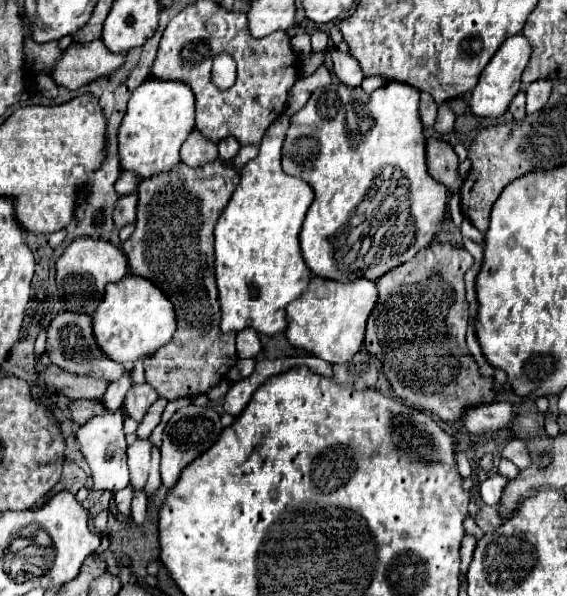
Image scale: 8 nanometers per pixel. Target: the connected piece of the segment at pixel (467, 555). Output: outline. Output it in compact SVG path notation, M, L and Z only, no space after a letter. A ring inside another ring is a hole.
M466 534L464 544L462 544L462 550L460 550L460 554L462 554L460 574L462 574L462 576L466 576L466 572L468 572L468 566L470 566L470 562L472 562L472 554L474 554L474 548L476 548L476 540L474 540L470 534Z

